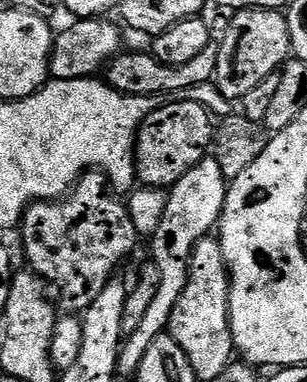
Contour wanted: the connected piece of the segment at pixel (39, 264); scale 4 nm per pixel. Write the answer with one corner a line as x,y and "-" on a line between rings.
88,170
65,196
32,203
20,223
29,269
43,283
58,286
63,304
77,312
85,311
104,292
115,273
114,265
124,261
140,242
127,203
113,198
118,196
111,190
101,170

